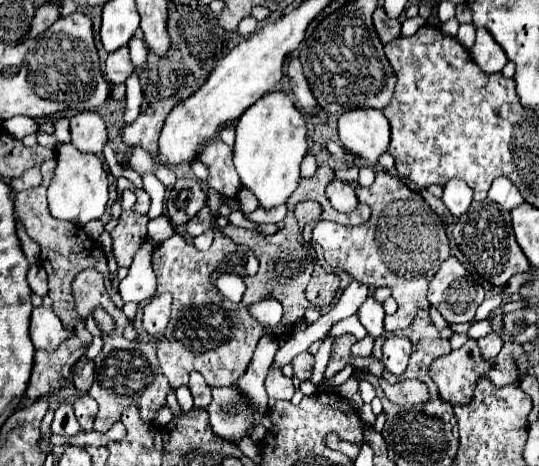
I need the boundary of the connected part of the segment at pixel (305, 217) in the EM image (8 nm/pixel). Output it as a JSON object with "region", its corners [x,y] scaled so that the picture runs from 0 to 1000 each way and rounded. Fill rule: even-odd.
{"region":[[[570,427],[558,431],[547,444],[547,466],[551,466],[555,498],[560,500],[573,474],[592,470],[592,461],[596,461],[596,440],[588,431],[570,431]]]}

